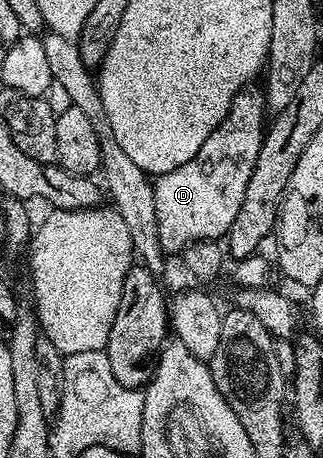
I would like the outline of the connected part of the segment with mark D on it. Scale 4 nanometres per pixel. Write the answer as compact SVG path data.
M252 90L239 91L228 116L206 141L202 141L202 149L198 149L186 165L178 165L178 169L170 169L170 173L155 176L153 199L157 237L164 253L191 248L205 241L223 240L230 225L234 225L234 217L238 217L246 197L246 185L252 180L252 170L266 130L264 92Z

